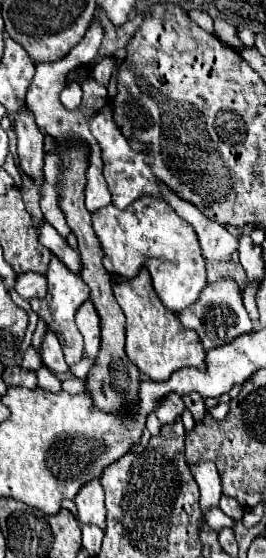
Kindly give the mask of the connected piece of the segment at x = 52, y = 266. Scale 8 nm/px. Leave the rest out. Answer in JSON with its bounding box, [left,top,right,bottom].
[45,257,89,367]

